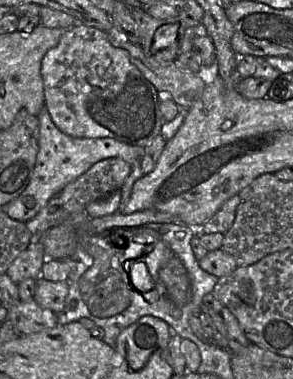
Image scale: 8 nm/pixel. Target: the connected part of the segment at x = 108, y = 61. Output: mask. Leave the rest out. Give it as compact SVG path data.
M77 24L64 31L59 43L47 51L41 64L41 75L44 84L45 106L56 126L65 134L75 138L113 138L128 145L146 147L156 136L161 134L162 126L165 122L160 112L160 94L155 86L147 80L140 70L131 62L127 50L115 47L110 41L110 32L106 32L95 27L84 24Z

